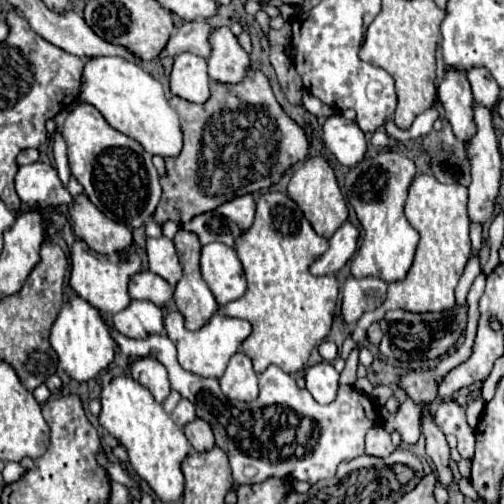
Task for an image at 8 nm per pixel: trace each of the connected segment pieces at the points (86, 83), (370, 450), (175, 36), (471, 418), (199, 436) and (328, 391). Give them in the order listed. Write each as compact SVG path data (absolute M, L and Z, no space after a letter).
M91 58L83 68L79 98L81 102L95 106L115 130L135 138L149 154L165 158L181 152L183 142L177 112L165 100L163 86L141 66L123 58Z
M373 426L367 436L365 436L365 454L369 456L379 456L379 458L385 458L393 452L393 444L391 444L391 436L379 428L379 426Z
M201 20L185 22L181 28L177 28L171 34L171 40L167 42L167 46L159 54L159 58L163 58L163 56L177 56L177 54L183 54L183 52L191 52L191 54L197 54L197 56L207 58L209 52L211 52L209 40L207 40L211 30L213 28L207 26Z
M475 400L475 402L471 402L469 406L467 406L467 422L475 428L477 426L477 422L479 422L479 414L483 412L483 404L485 404L485 400Z
M195 418L193 422L185 424L185 436L187 436L187 440L191 442L191 446L197 452L205 452L205 450L215 446L211 426L205 420L201 420L201 418Z
M317 362L305 372L307 390L319 404L329 404L337 394L339 372L333 368L331 362Z

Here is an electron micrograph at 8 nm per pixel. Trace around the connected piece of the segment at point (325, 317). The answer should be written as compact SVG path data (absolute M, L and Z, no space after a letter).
M267 192L257 200L255 220L249 230L235 238L235 252L243 264L247 290L241 298L227 302L221 312L229 318L251 322L253 330L241 344L253 360L255 372L275 364L287 374L305 368L311 350L321 344L333 322L337 304L337 278L313 276L309 266L327 250L327 240L313 232L299 206L283 192Z

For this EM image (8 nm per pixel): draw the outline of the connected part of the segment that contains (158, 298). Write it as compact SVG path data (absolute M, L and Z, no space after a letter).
M137 272L129 280L129 296L133 300L149 300L157 306L163 306L171 296L171 286L153 272Z

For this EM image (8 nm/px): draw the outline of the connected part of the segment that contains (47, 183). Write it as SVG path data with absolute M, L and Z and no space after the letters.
M43 162L19 166L15 174L15 190L21 202L39 210L45 206L68 205L73 200L73 196L61 186L57 170Z

